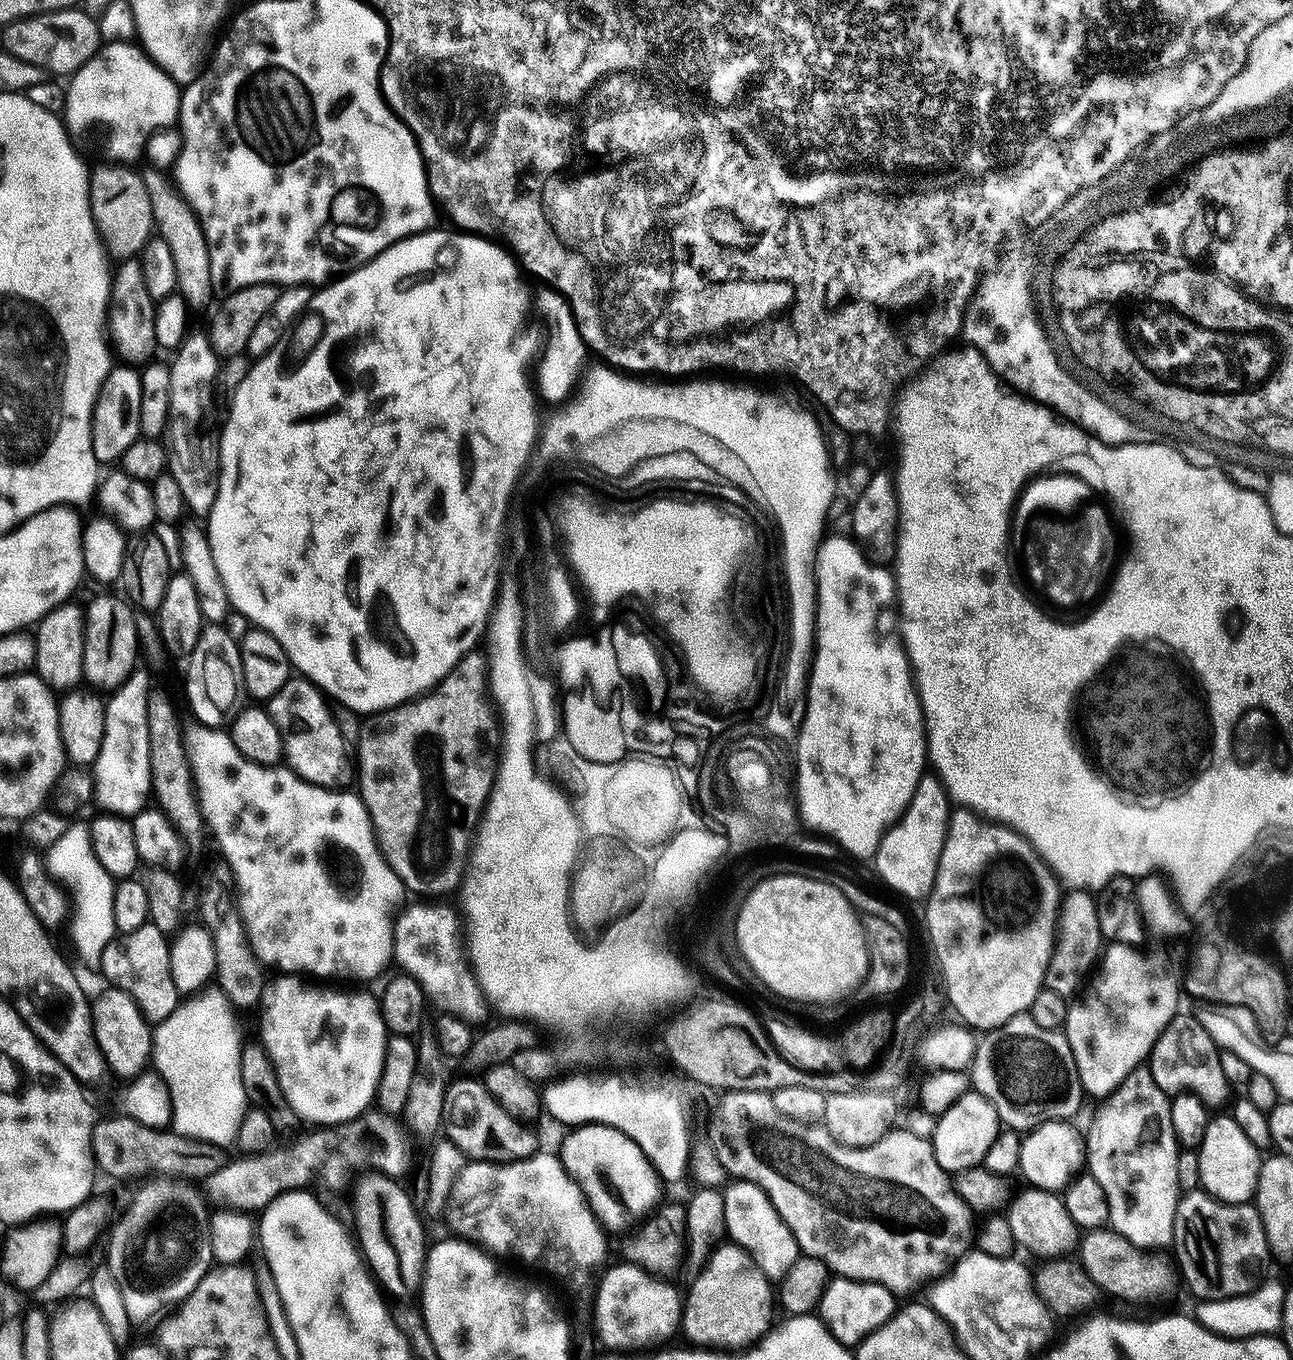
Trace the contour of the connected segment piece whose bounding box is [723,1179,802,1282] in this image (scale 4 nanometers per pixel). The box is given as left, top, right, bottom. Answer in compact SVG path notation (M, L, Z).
M737 1179L729 1183L723 1189L723 1193L726 1206L724 1227L731 1243L744 1248L750 1254L750 1258L754 1258L758 1270L762 1270L762 1274L766 1274L769 1280L773 1282L783 1280L790 1266L794 1266L794 1262L802 1254L790 1226L779 1216L778 1210L766 1192L758 1185Z

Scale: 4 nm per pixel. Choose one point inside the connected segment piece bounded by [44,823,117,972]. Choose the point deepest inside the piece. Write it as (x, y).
(70, 861)

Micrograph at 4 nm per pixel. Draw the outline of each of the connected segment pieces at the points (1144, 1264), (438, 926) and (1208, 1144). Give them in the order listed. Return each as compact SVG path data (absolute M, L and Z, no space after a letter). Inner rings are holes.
M1107 1227L1094 1228L1083 1233L1078 1244L1078 1263L1094 1278L1101 1293L1117 1296L1120 1300L1129 1300L1132 1304L1160 1304L1176 1292L1178 1272L1173 1261L1159 1256L1159 1251L1132 1243L1120 1232Z
M444 902L409 903L397 917L396 938L394 941L394 960L401 964L407 975L413 976L422 986L425 997L440 1007L441 1013L456 1016L473 1026L489 1023L490 1005L484 998L476 977L462 951L462 940L456 936L458 912L455 907L447 908Z
M1216 1114L1211 1117L1206 1126L1206 1138L1202 1138L1200 1147L1198 1149L1200 1157L1200 1184L1202 1185L1203 1191L1209 1192L1211 1196L1215 1196L1218 1200L1225 1200L1227 1204L1247 1204L1256 1195L1256 1183L1258 1182L1258 1174L1260 1173L1260 1166L1262 1163L1262 1152L1254 1146L1254 1143L1250 1142L1250 1139L1246 1138L1246 1133L1238 1126L1231 1115L1220 1116L1224 1114Z

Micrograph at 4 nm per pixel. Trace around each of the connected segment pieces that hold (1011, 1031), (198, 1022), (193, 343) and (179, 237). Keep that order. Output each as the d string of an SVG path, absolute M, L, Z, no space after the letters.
M1029 1014L1010 1018L1002 1026L989 1028L979 1037L970 1065L970 1084L991 1102L1001 1125L1019 1134L1033 1132L1046 1122L1071 1121L1072 1115L1079 1110L1080 1103L1086 1100L1068 1037L1063 1031L1038 1026Z
M219 987L210 988L181 999L170 1018L155 1025L152 1033L151 1063L169 1088L172 1099L171 1131L186 1136L189 1140L204 1140L208 1144L225 1146L224 1144L231 1145L235 1141L249 1102L242 1086L242 1039L240 1040L240 1024L232 1013L234 1005Z
M191 331L175 349L176 361L170 364L170 414L166 433L167 467L182 486L185 509L196 518L206 518L220 485L220 445L215 435L200 432L204 411L212 404L212 387L216 381L218 357L203 331Z
M156 168L143 169L142 175L146 190L150 194L152 223L158 226L159 236L164 239L166 246L170 246L170 255L174 257L176 292L185 300L189 309L196 310L196 308L204 307L207 309L213 303L214 285L210 274L210 250L202 226L198 222L194 210L189 208L178 195L177 189L170 183L169 177L167 180Z

